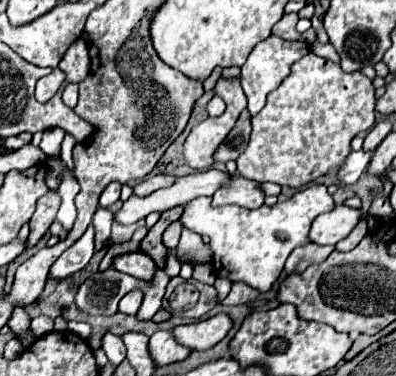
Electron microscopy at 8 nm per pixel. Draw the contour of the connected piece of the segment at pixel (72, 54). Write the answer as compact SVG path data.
M78 38L64 54L64 58L60 60L58 68L62 68L66 72L66 80L64 86L70 82L82 82L88 76L90 70L90 54L88 54L88 44Z

